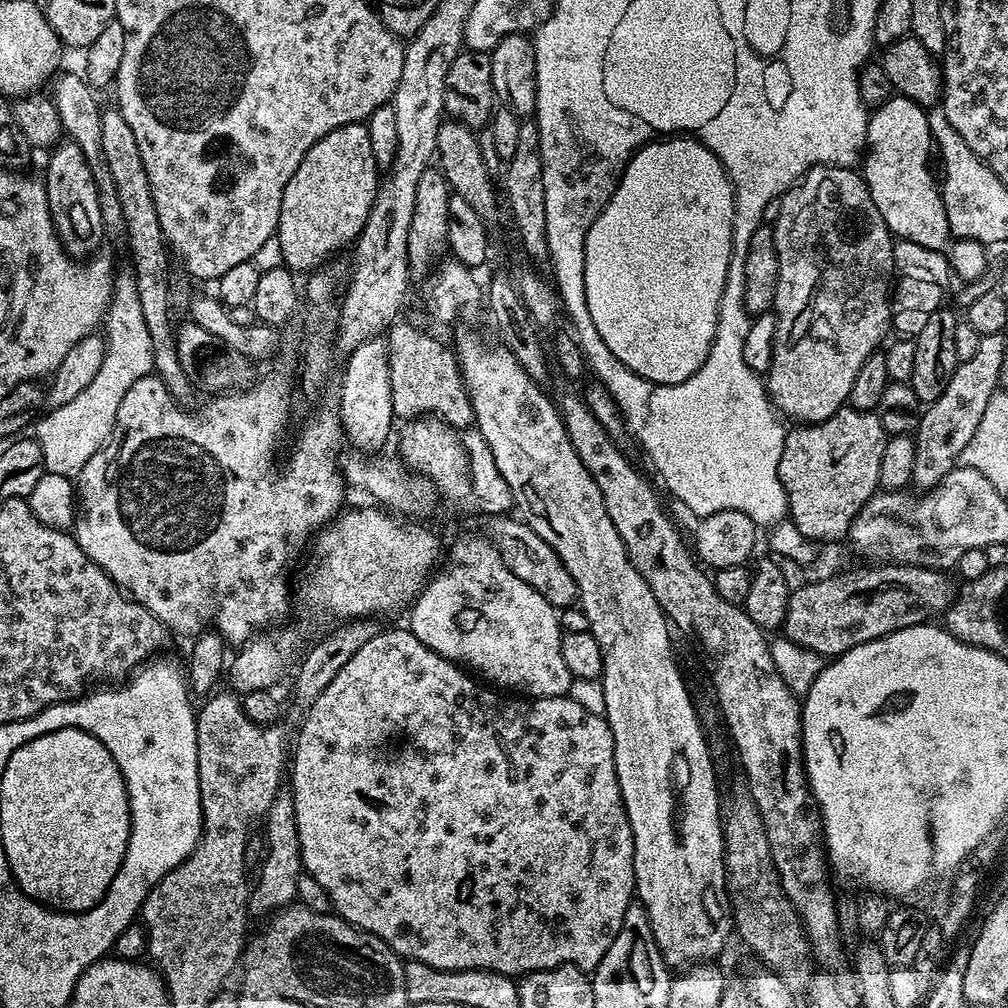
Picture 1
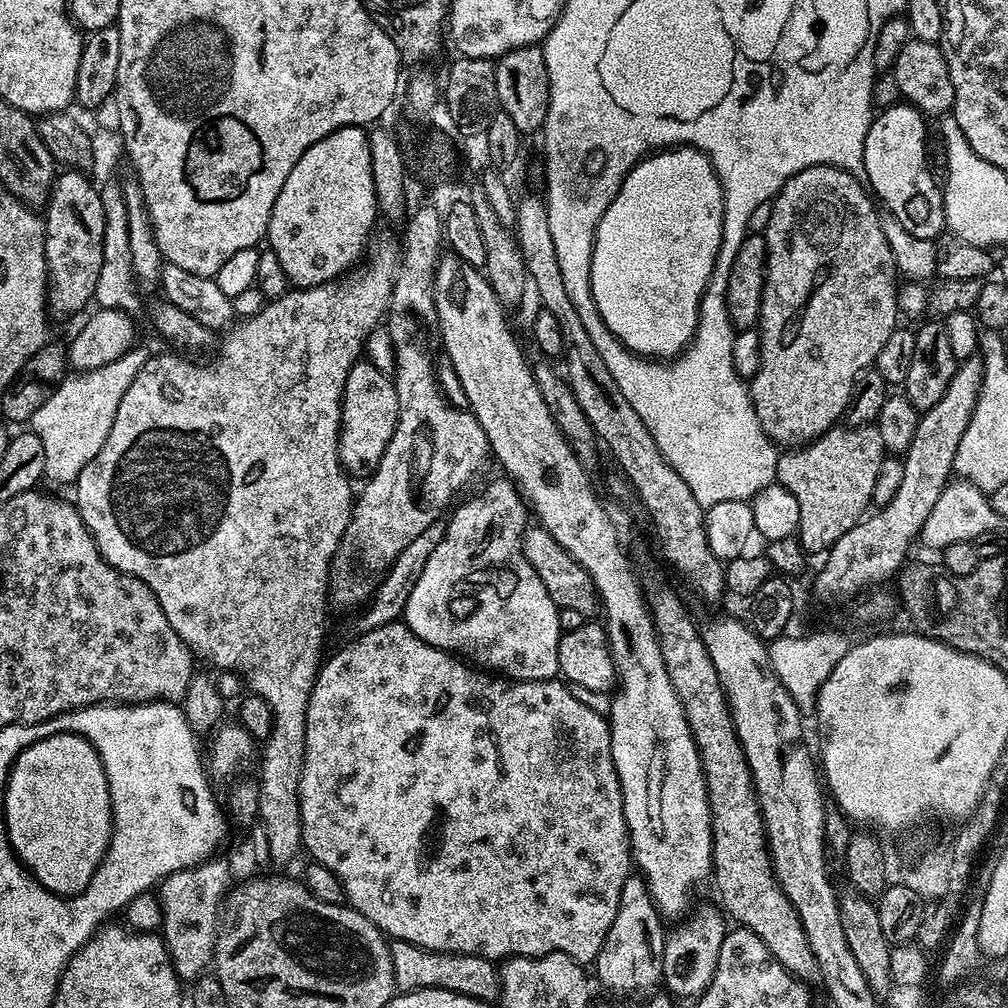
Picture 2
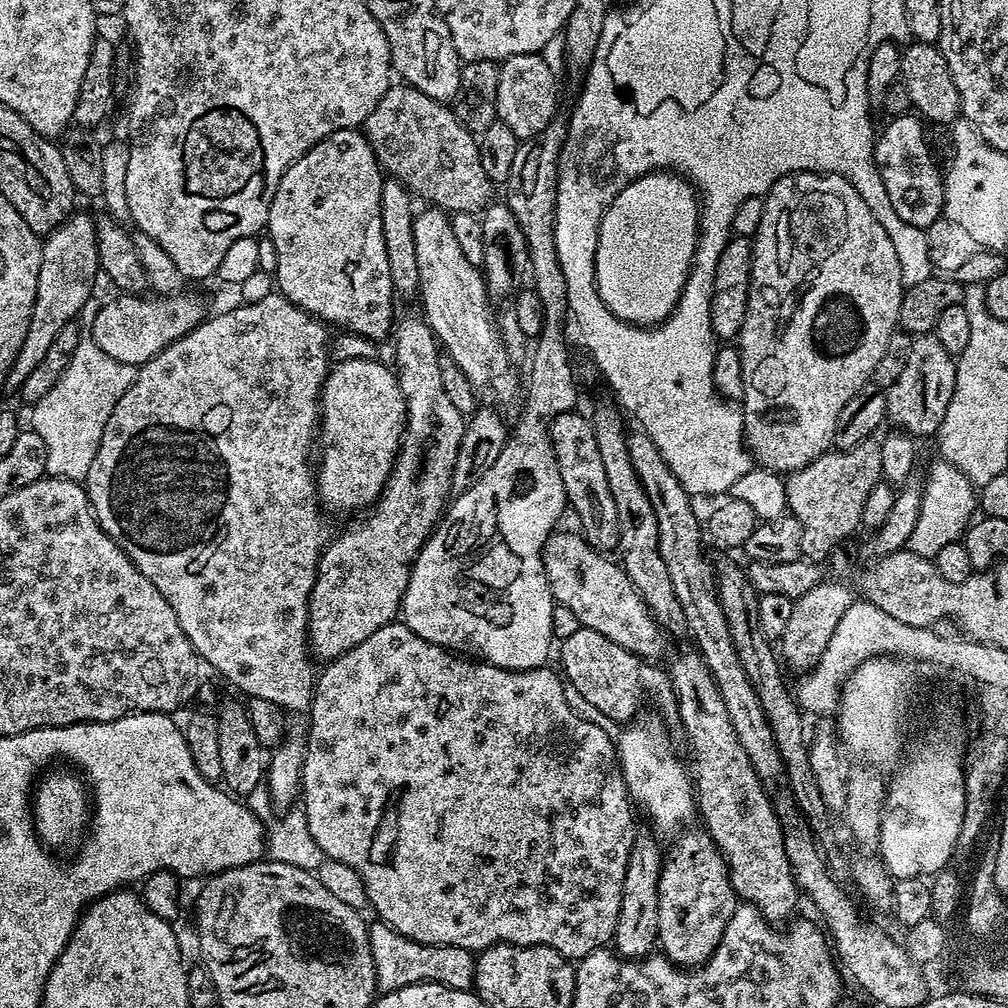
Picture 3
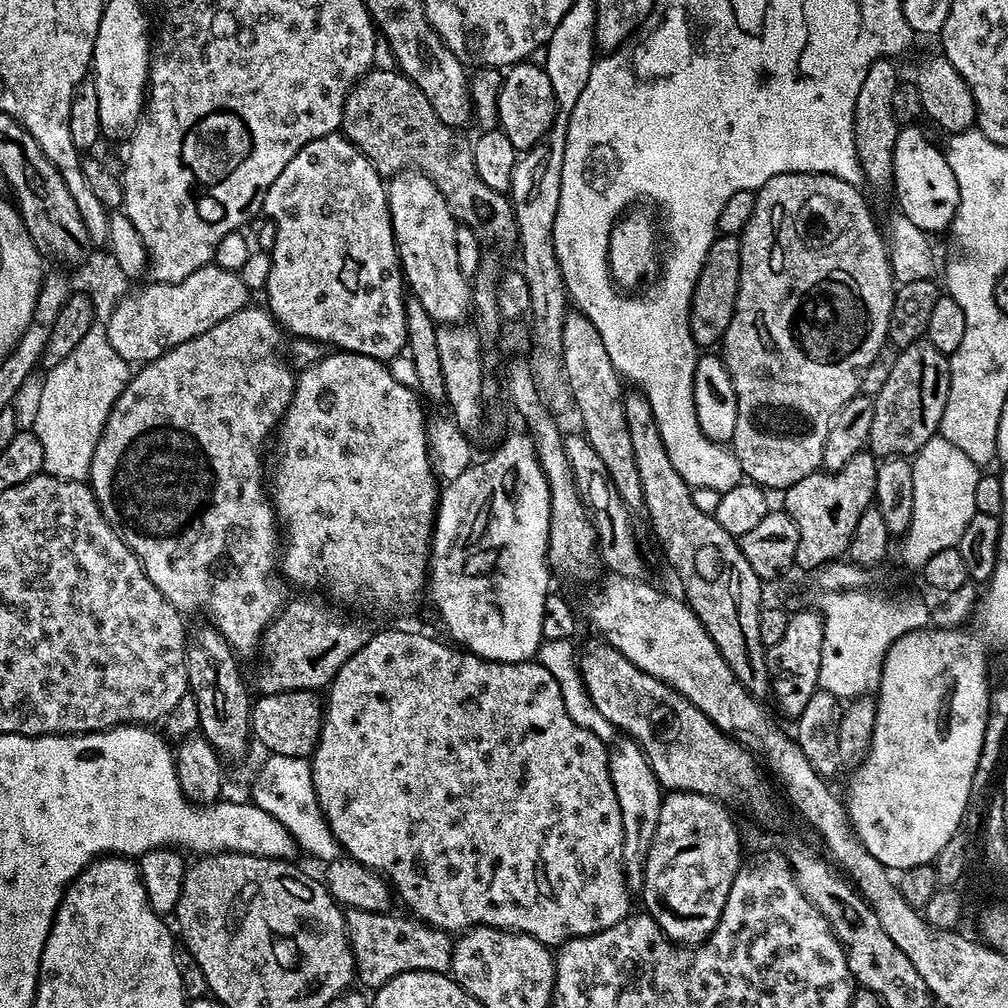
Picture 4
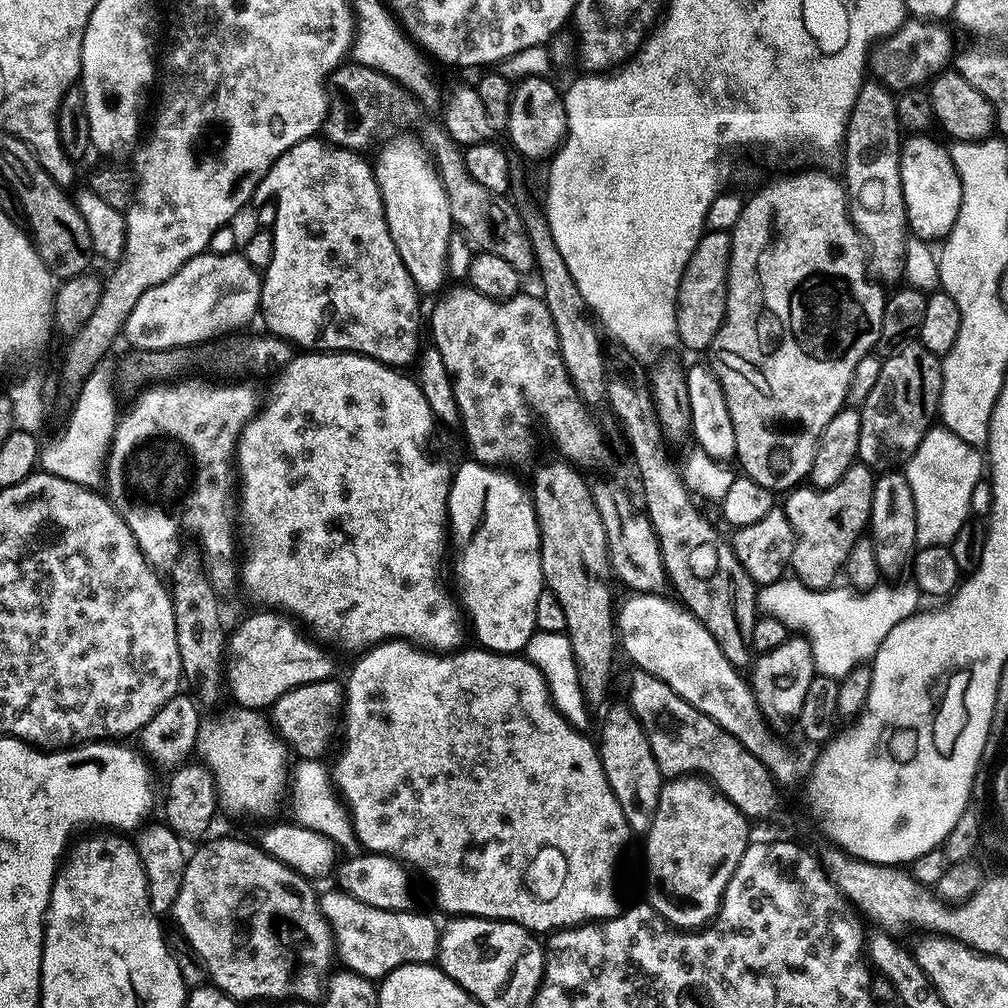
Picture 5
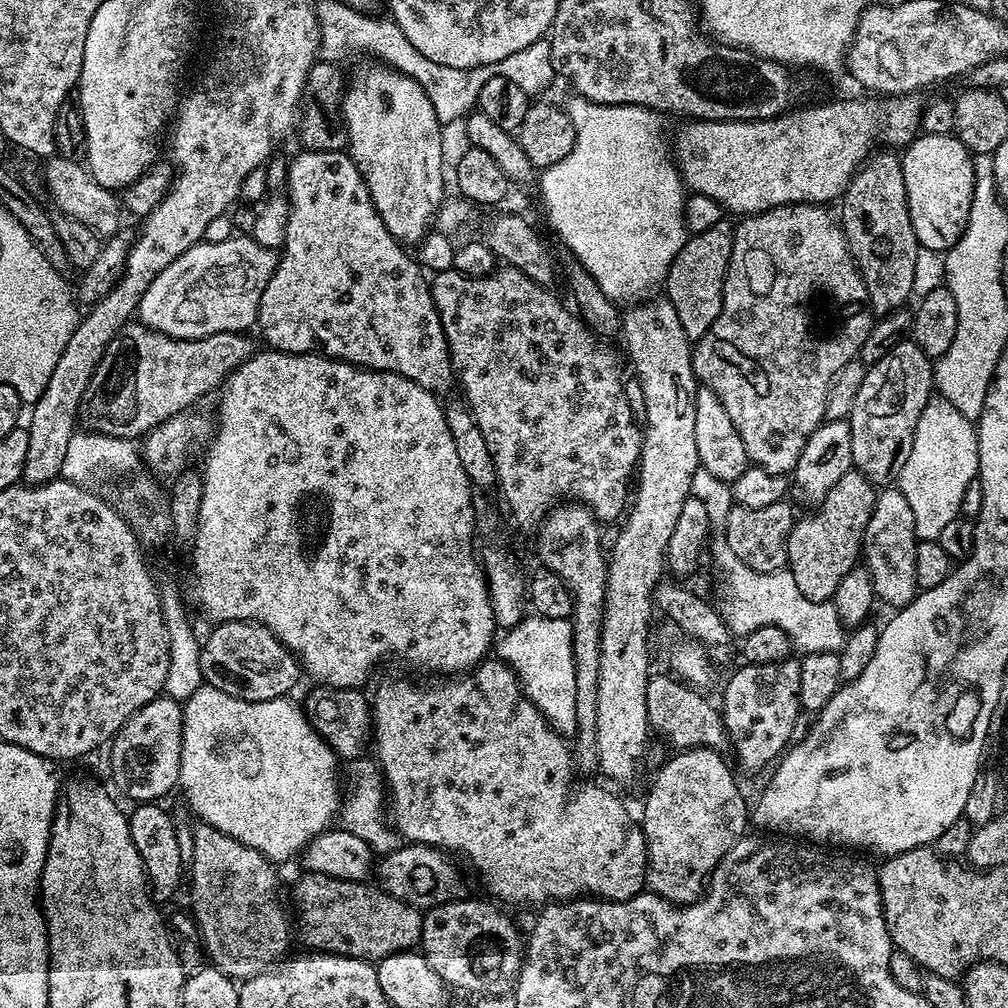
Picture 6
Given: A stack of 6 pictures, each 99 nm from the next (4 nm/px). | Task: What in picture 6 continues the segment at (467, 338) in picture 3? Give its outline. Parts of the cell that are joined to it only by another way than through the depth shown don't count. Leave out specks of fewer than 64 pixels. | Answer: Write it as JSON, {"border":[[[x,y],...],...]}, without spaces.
{"border":[[[376,62],[374,64],[373,68],[362,69],[353,80],[351,77],[350,87],[343,94],[342,112],[344,110],[344,128],[348,131],[348,136],[346,135],[346,151],[351,156],[352,161],[358,166],[358,170],[370,190],[370,198],[374,202],[374,206],[378,210],[378,214],[382,218],[386,230],[390,230],[392,237],[399,240],[401,244],[405,246],[414,244],[416,246],[429,234],[436,218],[436,211],[439,210],[440,205],[446,199],[442,186],[442,134],[440,133],[442,123],[434,112],[434,106],[431,105],[430,98],[427,97],[425,90],[414,78],[400,72],[396,68],[385,66],[383,63]]]}

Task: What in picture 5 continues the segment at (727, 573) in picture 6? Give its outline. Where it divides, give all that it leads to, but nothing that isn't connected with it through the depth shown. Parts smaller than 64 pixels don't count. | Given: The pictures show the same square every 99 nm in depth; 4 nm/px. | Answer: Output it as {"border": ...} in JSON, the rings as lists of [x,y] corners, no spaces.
{"border":[[[781,578],[772,584],[763,585],[758,592],[758,608],[765,616],[778,618],[787,626],[789,633],[799,634],[810,642],[814,662],[819,675],[841,678],[846,676],[854,667],[875,656],[878,646],[882,646],[882,638],[898,626],[906,618],[910,618],[921,607],[922,594],[911,582],[891,588],[891,583],[882,582],[869,592],[857,592],[851,587],[833,586],[830,588],[807,588],[802,581],[795,578]]]}

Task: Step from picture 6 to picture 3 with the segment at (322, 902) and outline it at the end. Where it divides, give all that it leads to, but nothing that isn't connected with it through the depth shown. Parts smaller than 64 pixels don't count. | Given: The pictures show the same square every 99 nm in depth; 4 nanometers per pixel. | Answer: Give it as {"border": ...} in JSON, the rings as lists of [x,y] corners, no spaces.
{"border":[[[383,922],[368,924],[370,954],[374,954],[376,986],[381,993],[393,992],[411,984],[445,984],[448,988],[469,991],[476,982],[476,956],[466,948],[449,944],[419,944],[416,940],[398,934]]]}

